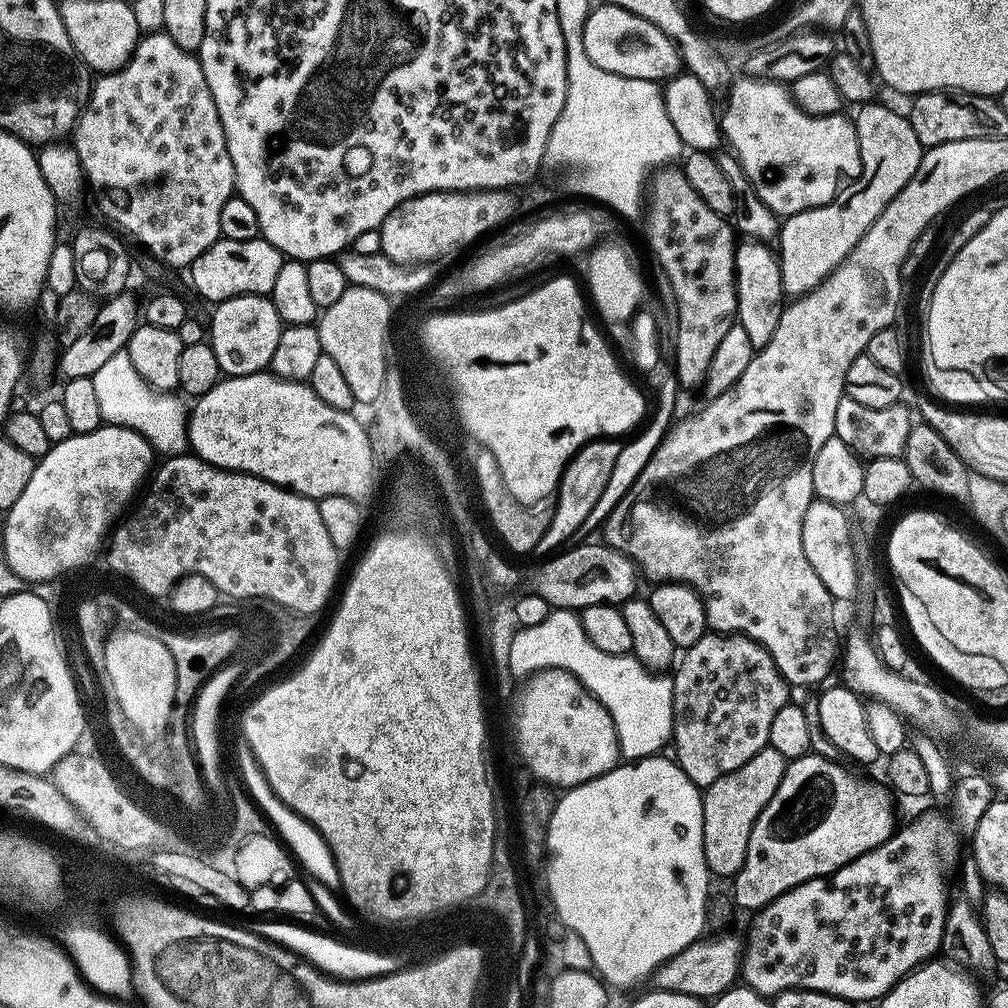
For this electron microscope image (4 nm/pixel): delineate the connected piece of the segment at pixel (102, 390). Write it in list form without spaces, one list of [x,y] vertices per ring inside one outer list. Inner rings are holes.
[[[127,351],[114,354],[114,358],[108,359],[101,368],[91,376],[94,382],[94,390],[98,397],[98,407],[102,409],[104,424],[117,424],[120,428],[134,430],[157,453],[164,452],[165,457],[178,456],[187,453],[190,448],[188,440],[188,420],[190,417],[189,409],[184,408],[184,404],[172,390],[161,390],[148,384],[138,370],[134,370],[134,362],[130,362]]]

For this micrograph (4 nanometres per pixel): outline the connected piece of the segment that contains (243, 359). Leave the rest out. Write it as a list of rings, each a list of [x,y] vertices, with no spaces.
[[[235,296],[223,300],[211,309],[212,328],[210,324],[210,343],[214,350],[214,358],[218,358],[218,366],[225,377],[249,376],[255,372],[263,372],[274,358],[274,349],[278,346],[282,321],[278,310],[272,305],[268,296]]]

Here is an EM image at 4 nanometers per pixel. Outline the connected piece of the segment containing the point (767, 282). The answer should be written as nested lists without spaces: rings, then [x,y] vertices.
[[[759,242],[744,243],[741,243],[736,250],[736,315],[739,324],[744,327],[746,334],[750,337],[750,346],[753,350],[761,350],[774,338],[774,330],[778,330],[778,322],[786,307],[786,293],[780,277],[779,261],[773,251]]]

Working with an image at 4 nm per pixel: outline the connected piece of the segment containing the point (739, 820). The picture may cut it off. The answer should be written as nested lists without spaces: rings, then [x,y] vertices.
[[[763,748],[750,758],[750,762],[703,789],[702,846],[708,871],[713,877],[735,878],[742,870],[750,846],[750,830],[754,830],[754,822],[758,822],[758,814],[762,814],[766,802],[774,798],[774,790],[778,790],[778,782],[782,782],[785,767],[784,756],[778,754],[778,750]]]

